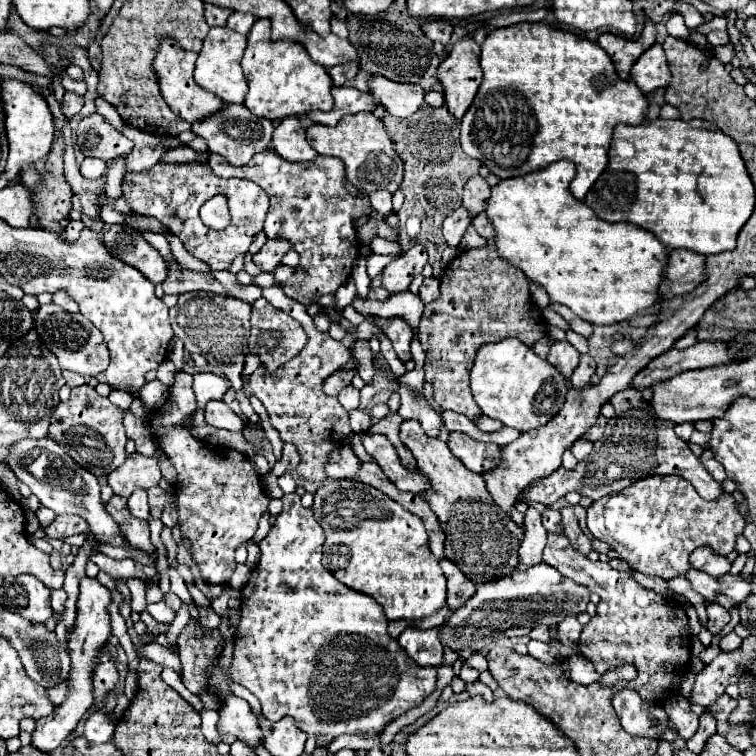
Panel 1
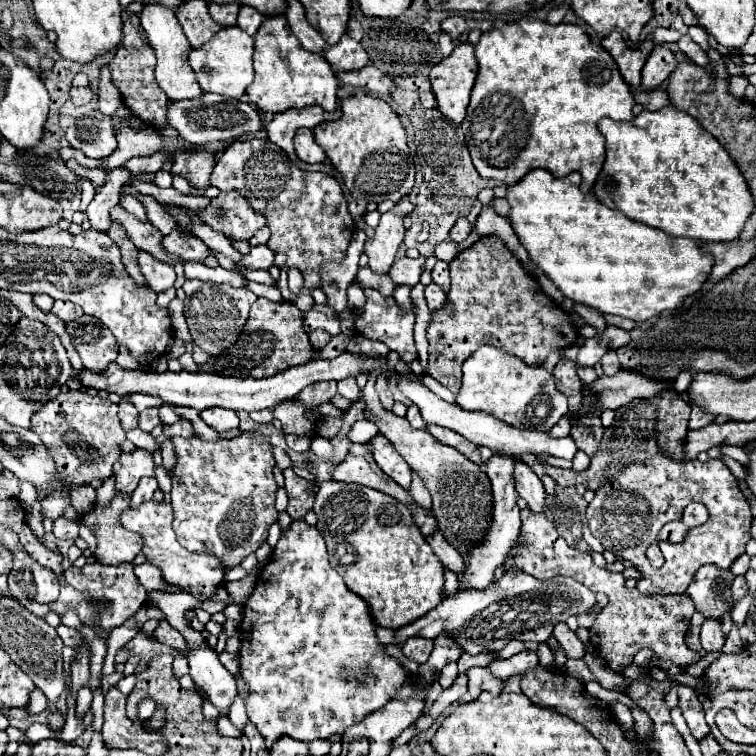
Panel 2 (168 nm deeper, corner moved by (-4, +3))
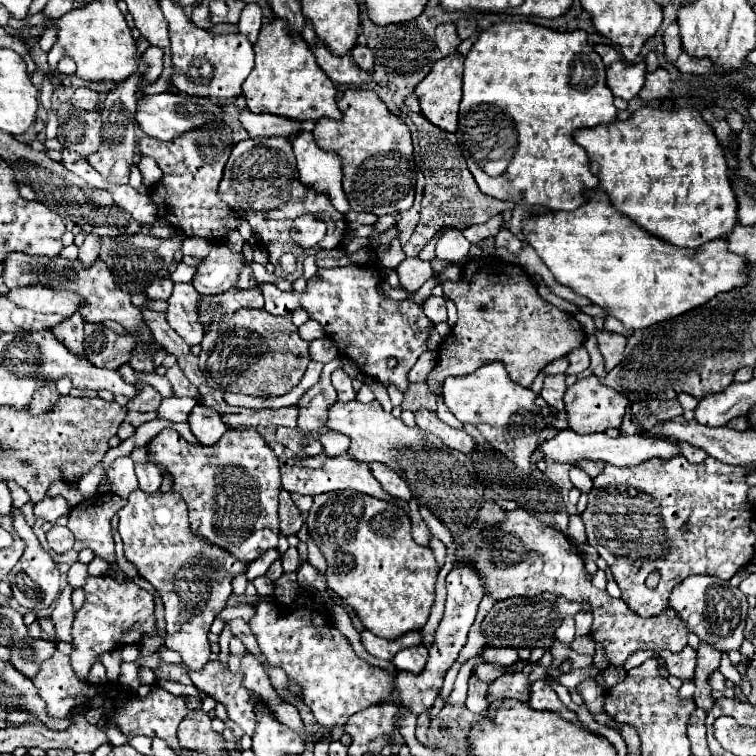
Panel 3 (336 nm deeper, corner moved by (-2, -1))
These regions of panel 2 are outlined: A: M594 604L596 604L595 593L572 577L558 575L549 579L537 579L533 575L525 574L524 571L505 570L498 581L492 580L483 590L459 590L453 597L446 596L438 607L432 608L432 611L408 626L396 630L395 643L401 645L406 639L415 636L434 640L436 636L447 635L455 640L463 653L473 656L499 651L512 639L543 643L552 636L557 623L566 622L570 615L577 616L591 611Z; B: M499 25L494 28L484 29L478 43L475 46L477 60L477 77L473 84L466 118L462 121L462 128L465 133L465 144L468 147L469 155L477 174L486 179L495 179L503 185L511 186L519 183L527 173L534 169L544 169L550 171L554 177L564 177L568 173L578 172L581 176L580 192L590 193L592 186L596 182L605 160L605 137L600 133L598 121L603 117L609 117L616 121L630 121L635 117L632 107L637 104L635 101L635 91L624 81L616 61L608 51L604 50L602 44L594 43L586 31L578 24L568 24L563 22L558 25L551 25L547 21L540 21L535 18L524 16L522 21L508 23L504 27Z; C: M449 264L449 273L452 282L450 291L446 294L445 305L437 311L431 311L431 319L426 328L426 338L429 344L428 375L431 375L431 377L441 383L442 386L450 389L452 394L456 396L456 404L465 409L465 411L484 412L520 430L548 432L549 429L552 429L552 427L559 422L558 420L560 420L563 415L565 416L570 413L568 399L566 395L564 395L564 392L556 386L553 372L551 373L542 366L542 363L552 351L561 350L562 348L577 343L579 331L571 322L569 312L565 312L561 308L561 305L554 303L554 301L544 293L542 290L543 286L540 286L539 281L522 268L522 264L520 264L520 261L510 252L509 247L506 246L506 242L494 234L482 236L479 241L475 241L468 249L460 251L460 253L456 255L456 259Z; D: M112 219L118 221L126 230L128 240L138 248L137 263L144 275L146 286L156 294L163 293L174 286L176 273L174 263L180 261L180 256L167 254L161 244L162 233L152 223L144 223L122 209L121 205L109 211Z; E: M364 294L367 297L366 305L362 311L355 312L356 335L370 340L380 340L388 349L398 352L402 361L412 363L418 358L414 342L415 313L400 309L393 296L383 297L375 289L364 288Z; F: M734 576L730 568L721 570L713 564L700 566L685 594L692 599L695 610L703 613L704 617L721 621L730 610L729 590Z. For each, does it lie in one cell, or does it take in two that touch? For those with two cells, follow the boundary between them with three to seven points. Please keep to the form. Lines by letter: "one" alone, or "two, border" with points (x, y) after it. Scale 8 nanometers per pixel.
A: one
B: one
C: two, border (541, 364), (529, 364), (499, 346), (482, 344), (461, 364), (460, 387), (456, 396)
D: two, border (138, 250), (145, 250), (159, 260), (171, 265)
E: one
F: one

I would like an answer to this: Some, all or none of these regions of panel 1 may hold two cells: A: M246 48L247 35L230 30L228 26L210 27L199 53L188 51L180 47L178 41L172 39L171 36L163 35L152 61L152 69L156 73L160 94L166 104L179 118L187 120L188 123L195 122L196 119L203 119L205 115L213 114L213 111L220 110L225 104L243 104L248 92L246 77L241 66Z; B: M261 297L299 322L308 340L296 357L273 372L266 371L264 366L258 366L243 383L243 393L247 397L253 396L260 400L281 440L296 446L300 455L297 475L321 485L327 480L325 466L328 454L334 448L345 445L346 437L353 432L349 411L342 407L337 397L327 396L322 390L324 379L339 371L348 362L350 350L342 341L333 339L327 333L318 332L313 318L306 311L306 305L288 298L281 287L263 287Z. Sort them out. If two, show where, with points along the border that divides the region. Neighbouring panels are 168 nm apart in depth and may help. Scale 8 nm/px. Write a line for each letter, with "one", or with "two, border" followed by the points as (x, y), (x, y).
A: two, border (198, 53), (192, 73), (193, 79), (204, 89), (213, 92), (225, 103)
B: one

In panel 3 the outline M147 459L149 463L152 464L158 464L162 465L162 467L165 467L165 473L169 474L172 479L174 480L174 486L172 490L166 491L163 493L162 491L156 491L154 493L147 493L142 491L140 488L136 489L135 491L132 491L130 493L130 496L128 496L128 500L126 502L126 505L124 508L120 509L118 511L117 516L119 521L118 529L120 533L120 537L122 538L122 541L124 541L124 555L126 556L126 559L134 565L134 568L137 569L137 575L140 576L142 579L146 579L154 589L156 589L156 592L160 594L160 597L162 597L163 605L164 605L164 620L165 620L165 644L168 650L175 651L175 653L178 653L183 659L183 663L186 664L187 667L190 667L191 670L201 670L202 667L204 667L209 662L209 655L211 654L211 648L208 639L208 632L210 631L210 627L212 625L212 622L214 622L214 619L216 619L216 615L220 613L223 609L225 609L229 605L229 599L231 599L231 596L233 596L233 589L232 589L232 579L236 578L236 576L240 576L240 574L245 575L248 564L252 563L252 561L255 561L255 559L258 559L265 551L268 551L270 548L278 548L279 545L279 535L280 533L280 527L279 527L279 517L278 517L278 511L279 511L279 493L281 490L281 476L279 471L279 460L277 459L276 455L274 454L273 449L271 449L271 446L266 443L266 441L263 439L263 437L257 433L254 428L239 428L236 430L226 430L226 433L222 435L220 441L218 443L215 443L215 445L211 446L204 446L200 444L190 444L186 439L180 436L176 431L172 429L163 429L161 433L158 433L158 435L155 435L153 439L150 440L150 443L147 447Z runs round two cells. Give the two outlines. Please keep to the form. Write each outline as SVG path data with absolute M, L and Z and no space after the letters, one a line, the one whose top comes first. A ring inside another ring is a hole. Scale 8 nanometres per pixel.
M254 428L226 430L215 445L190 444L172 429L163 429L147 447L149 463L162 465L174 480L173 490L182 495L188 508L190 529L206 542L222 547L239 561L252 563L270 548L279 545L279 493L281 476L279 460L271 446Z
M136 489L117 516L126 559L162 597L167 649L178 653L191 670L201 670L211 654L208 632L212 622L234 595L232 579L245 575L249 563L196 536L190 529L186 502L173 489L165 493Z

